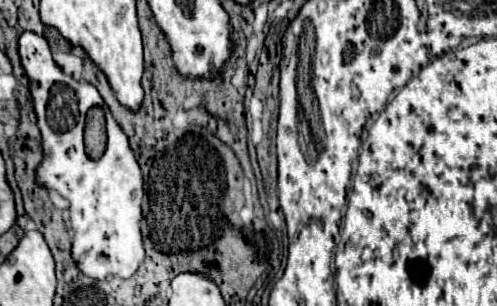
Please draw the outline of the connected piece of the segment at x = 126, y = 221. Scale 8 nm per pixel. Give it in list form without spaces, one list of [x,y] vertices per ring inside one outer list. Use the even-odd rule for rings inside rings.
[[[26,31],[18,39],[18,55],[22,61],[22,67],[30,79],[30,95],[34,101],[34,111],[38,119],[38,129],[42,133],[42,151],[44,157],[36,169],[36,183],[44,189],[52,189],[70,203],[70,219],[68,227],[74,231],[72,235],[72,259],[76,261],[78,269],[96,281],[106,279],[108,275],[118,275],[118,277],[132,277],[140,263],[144,261],[144,245],[142,245],[142,235],[140,235],[140,219],[142,219],[142,171],[138,169],[138,161],[134,153],[130,153],[130,143],[128,137],[118,129],[118,123],[106,109],[98,89],[90,83],[74,81],[70,75],[62,73],[58,65],[52,59],[48,41],[42,35],[36,35],[32,31]],[[90,107],[102,107],[106,115],[106,135],[108,135],[108,145],[106,153],[102,159],[92,161],[86,151],[84,151],[84,141],[82,141],[82,131],[84,131],[84,117]]]

